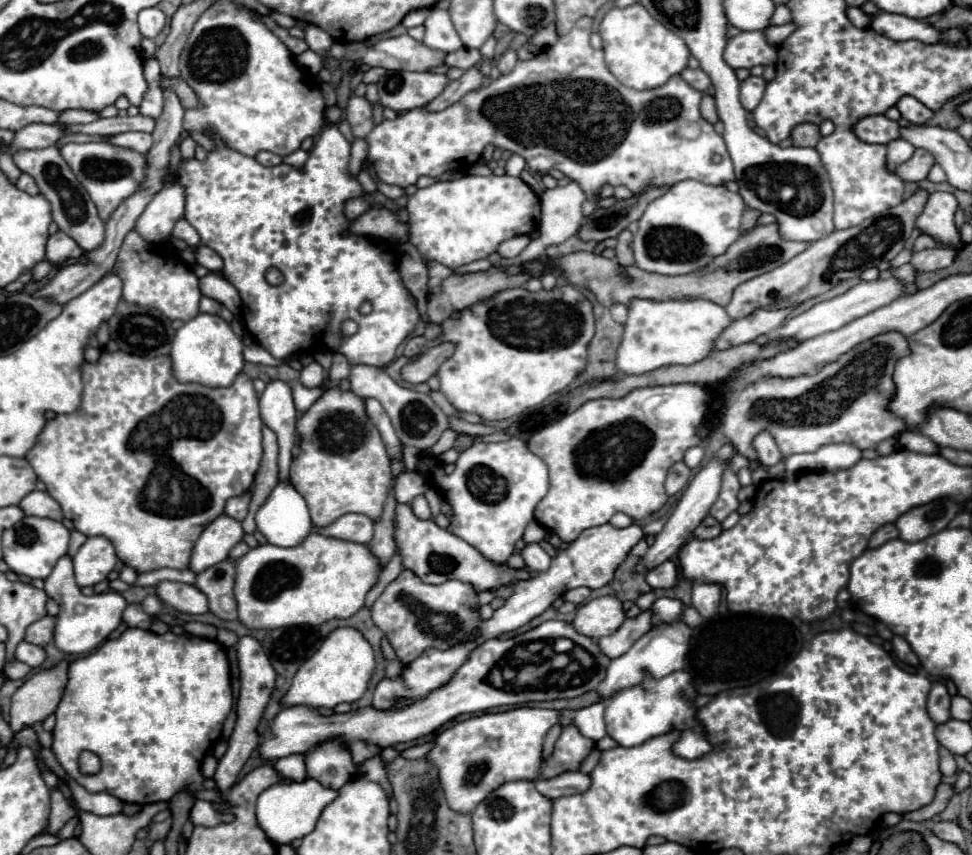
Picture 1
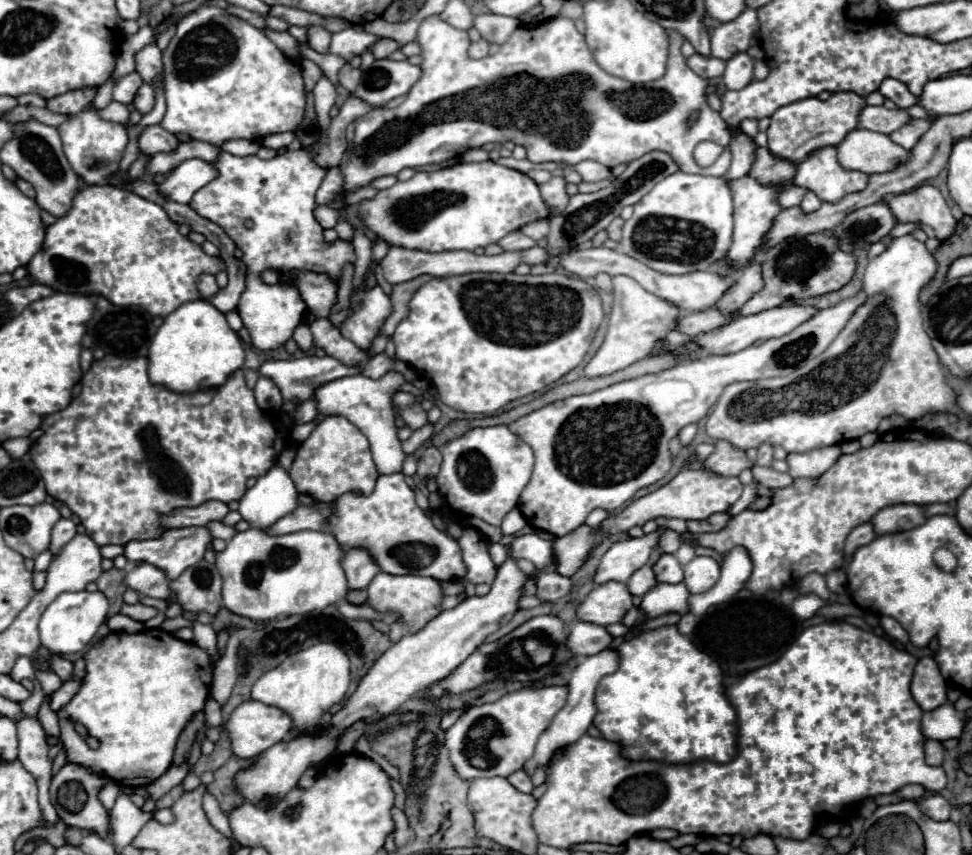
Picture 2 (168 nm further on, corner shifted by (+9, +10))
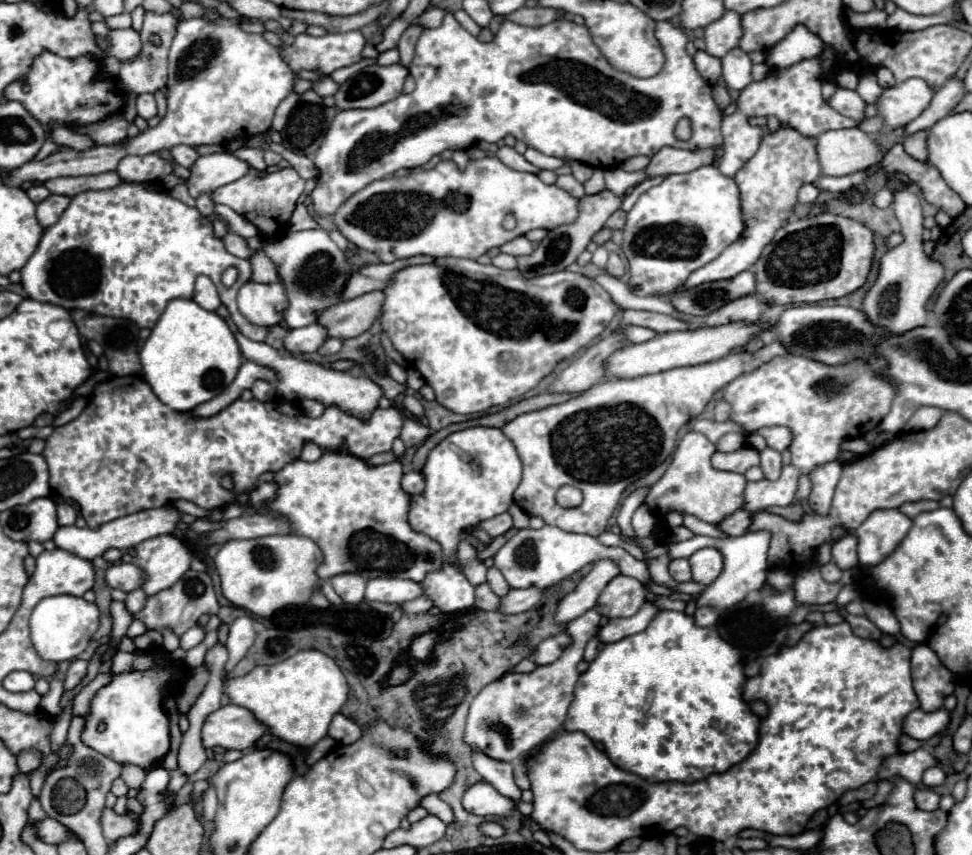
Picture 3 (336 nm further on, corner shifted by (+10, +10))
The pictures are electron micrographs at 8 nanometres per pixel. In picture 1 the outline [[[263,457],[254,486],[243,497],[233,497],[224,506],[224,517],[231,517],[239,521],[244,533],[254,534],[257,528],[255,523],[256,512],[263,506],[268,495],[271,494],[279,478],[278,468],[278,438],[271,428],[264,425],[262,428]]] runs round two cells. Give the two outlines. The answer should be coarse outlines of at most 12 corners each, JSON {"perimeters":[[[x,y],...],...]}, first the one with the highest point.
{"perimeters":[[[262,428],[263,457],[251,489],[248,514],[240,522],[254,534],[256,512],[279,478],[278,438]],[[251,490],[224,506],[224,517],[242,522],[248,514]]]}

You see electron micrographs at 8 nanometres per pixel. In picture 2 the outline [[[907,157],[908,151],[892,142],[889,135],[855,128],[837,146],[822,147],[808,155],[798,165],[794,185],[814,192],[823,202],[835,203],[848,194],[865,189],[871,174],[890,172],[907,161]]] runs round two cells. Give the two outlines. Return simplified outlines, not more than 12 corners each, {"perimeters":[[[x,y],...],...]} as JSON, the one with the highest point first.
{"perimeters":[[[851,129],[836,146],[847,171],[883,174],[908,151],[881,132]],[[836,146],[798,165],[794,185],[835,203],[867,187],[870,175],[847,171]]]}

